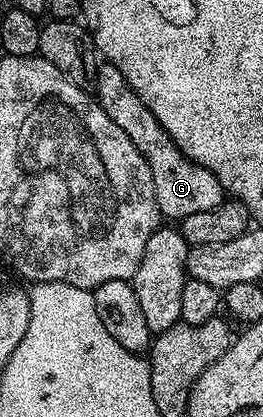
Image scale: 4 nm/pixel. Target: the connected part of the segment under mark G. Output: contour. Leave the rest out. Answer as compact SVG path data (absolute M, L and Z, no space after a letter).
M104 61L97 66L94 98L102 105L110 121L114 121L114 125L118 125L118 129L122 129L122 133L126 133L126 137L134 141L146 165L150 165L150 177L154 181L154 197L165 220L181 221L192 213L205 212L223 203L226 192L218 177L210 173L208 167L198 165L193 159L186 157L182 149L178 149L170 133L166 133L166 129L158 125L158 117L154 117L150 109L146 109L142 97L138 97L138 93L130 89L126 77L122 77L122 73L113 63Z

